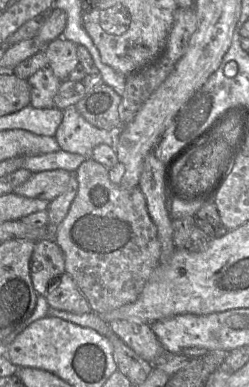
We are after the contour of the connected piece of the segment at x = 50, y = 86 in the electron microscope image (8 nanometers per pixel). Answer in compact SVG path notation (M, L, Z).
M45 67L27 79L30 85L30 105L34 108L53 108L54 97L62 81Z

